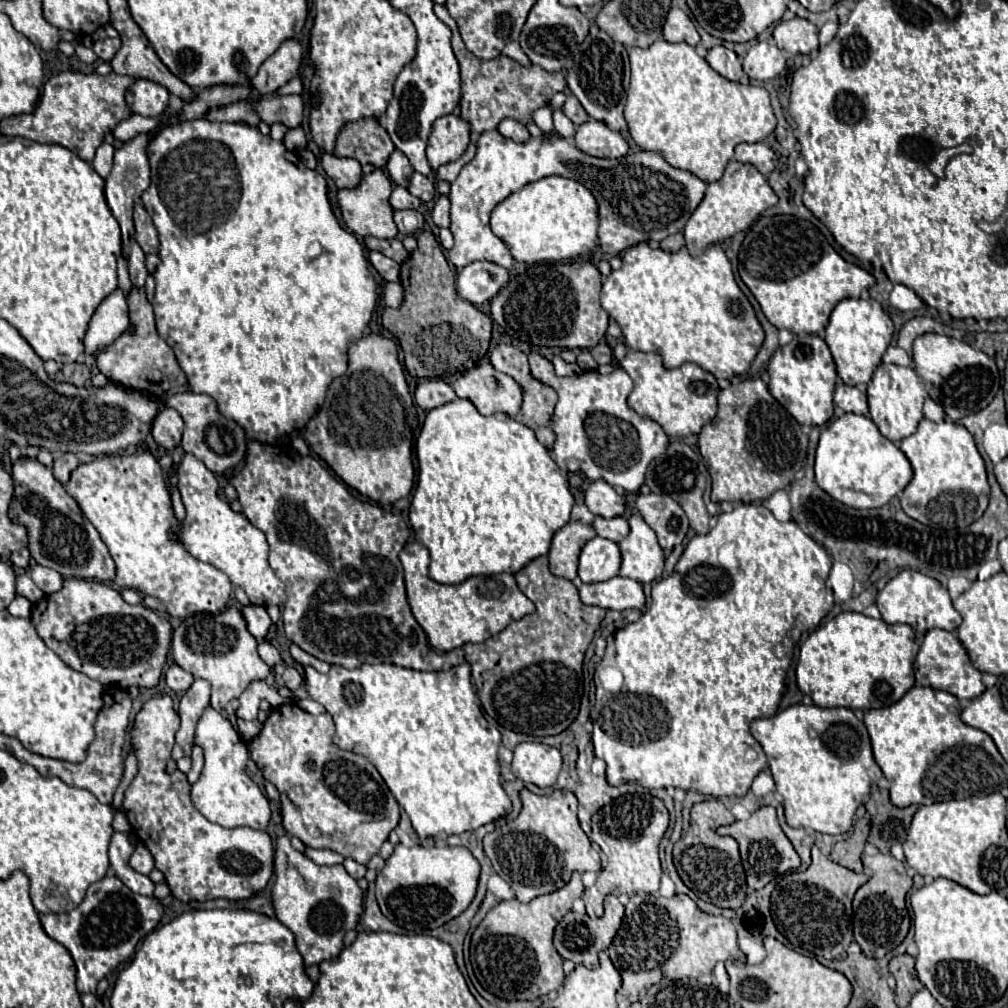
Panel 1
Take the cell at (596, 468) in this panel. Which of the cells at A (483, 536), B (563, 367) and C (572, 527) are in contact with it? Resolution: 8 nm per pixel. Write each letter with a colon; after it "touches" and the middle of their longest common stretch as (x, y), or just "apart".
A: touches (557, 464)
B: touches (560, 375)
C: apart

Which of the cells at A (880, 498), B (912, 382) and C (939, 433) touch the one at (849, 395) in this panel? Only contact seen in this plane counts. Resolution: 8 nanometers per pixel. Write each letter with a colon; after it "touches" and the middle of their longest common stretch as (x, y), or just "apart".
A: touches (855, 413)
B: touches (867, 401)
C: apart

